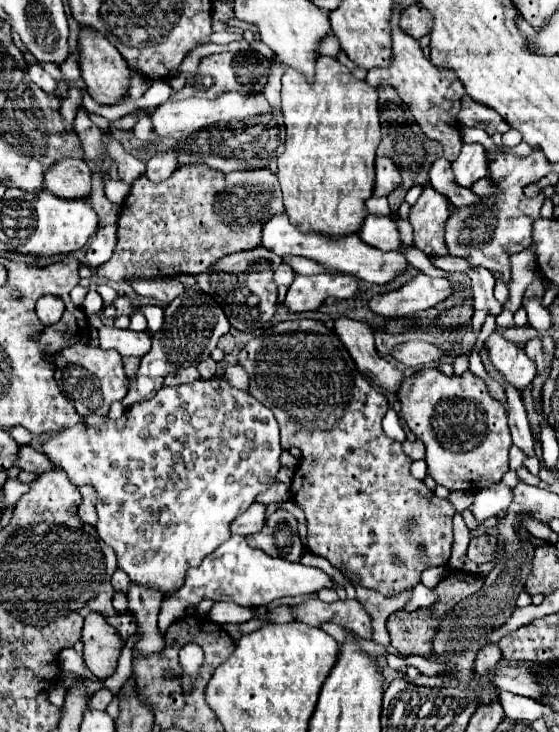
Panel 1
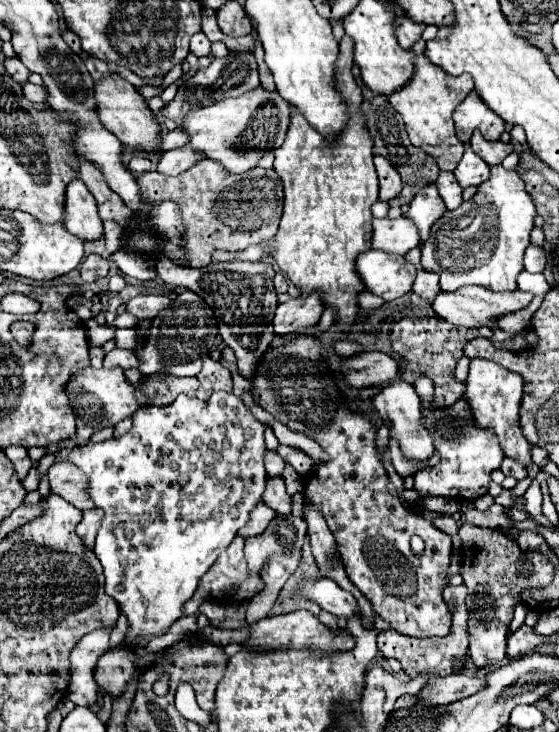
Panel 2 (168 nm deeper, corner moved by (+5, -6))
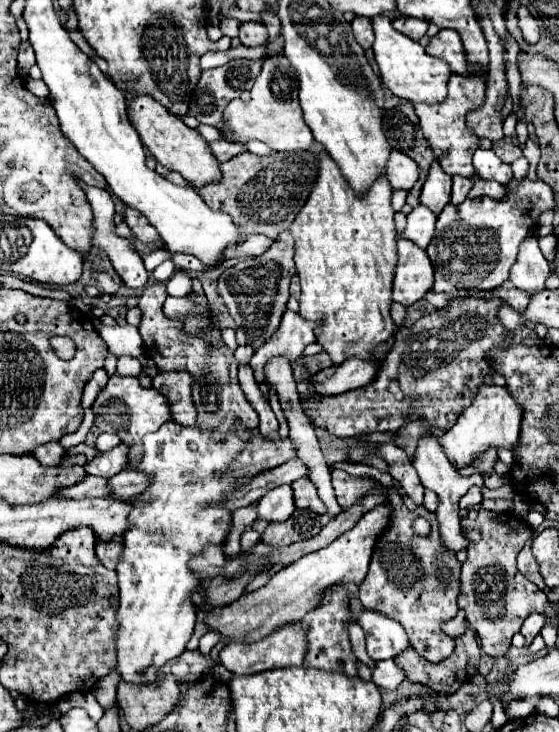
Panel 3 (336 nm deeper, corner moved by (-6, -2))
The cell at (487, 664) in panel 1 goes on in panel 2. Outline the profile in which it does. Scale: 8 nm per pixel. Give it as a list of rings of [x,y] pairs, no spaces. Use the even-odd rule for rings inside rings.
[[[466,522],[460,528],[462,538],[462,566],[460,576],[464,578],[464,586],[468,590],[466,604],[468,604],[468,634],[470,634],[470,656],[478,668],[486,666],[498,666],[506,658],[506,628],[512,620],[514,608],[520,602],[520,594],[528,588],[528,576],[520,574],[520,548],[516,540],[508,538],[502,530],[492,528],[480,528],[470,522]]]

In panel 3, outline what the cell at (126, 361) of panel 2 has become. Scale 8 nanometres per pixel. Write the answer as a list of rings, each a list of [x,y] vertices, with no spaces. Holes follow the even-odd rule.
[[[119,356],[117,374],[119,376],[137,376],[141,372],[141,362],[133,356]]]

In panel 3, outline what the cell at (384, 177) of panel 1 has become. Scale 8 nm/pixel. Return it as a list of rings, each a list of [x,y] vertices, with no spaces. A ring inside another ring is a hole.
[[[393,150],[387,160],[387,178],[393,190],[411,190],[419,178],[419,168],[409,156]]]

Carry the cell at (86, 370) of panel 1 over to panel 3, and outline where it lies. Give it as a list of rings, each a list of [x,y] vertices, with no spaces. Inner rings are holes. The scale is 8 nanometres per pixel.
[[[119,374],[109,376],[107,386],[99,392],[99,396],[93,402],[93,412],[95,412],[95,426],[101,432],[113,432],[117,434],[125,444],[135,446],[135,452],[129,452],[131,456],[139,456],[141,448],[141,438],[147,432],[157,432],[163,422],[171,420],[171,412],[167,408],[167,402],[163,396],[153,390],[153,388],[143,388],[137,378],[123,378]]]

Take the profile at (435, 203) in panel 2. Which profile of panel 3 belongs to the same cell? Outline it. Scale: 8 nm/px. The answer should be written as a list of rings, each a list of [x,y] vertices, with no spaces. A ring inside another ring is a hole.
[[[435,162],[421,190],[421,204],[431,208],[431,212],[435,212],[437,216],[449,202],[451,202],[451,176],[443,172],[439,162]]]

